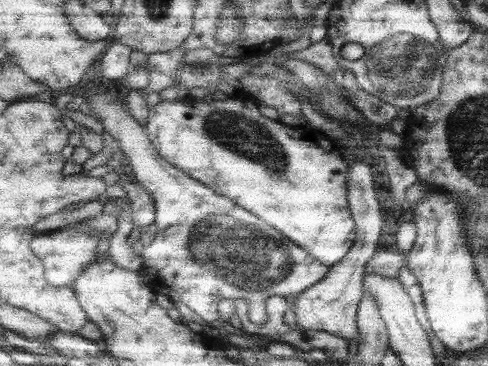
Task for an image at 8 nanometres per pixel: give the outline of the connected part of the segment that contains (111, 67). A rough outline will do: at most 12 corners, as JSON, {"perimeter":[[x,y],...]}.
{"perimeter":[[112,42],[100,58],[106,82],[121,81],[133,70],[130,46]]}

